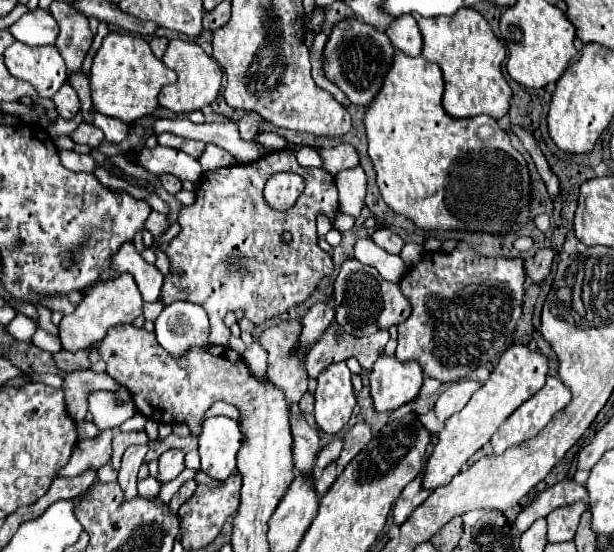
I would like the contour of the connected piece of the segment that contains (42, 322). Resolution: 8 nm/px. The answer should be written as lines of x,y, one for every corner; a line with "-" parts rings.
33,305
37,309
37,325
41,329
45,329
47,333
55,333
57,335
57,327
51,323
51,311
43,305

